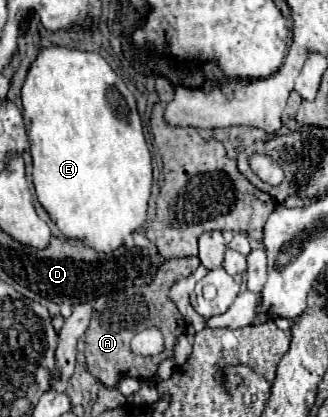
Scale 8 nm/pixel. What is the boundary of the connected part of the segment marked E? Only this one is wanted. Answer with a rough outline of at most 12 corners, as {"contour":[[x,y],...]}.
{"contour":[[101,54],[21,98],[41,206],[99,252],[145,226],[151,154]]}

